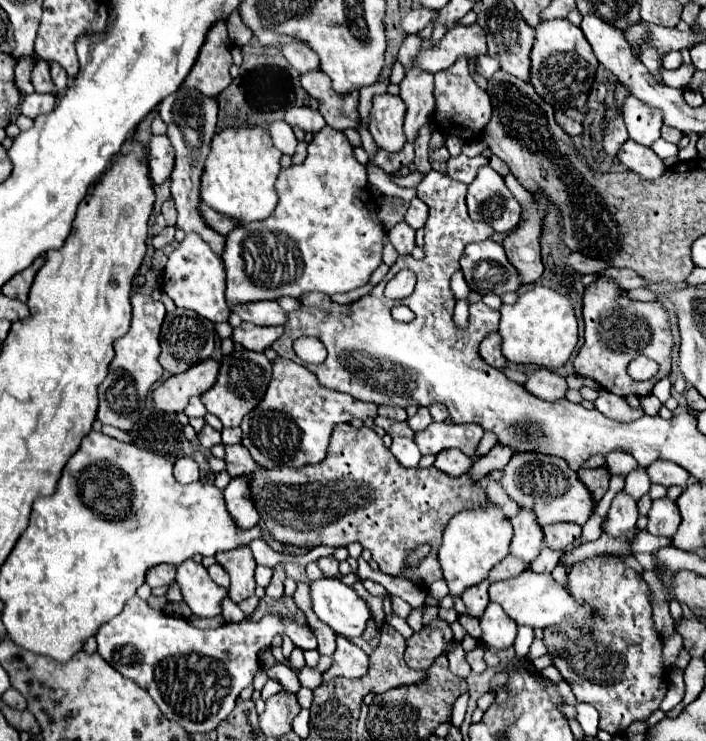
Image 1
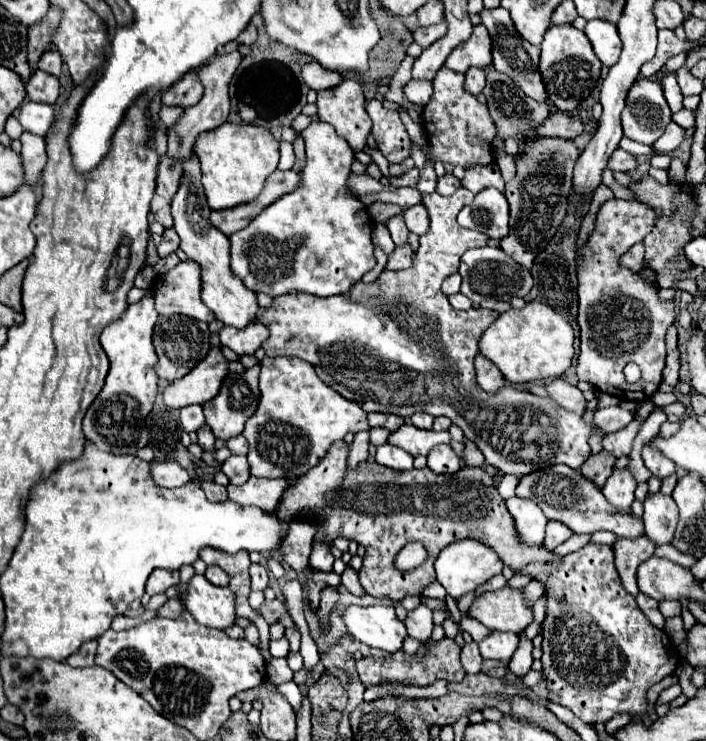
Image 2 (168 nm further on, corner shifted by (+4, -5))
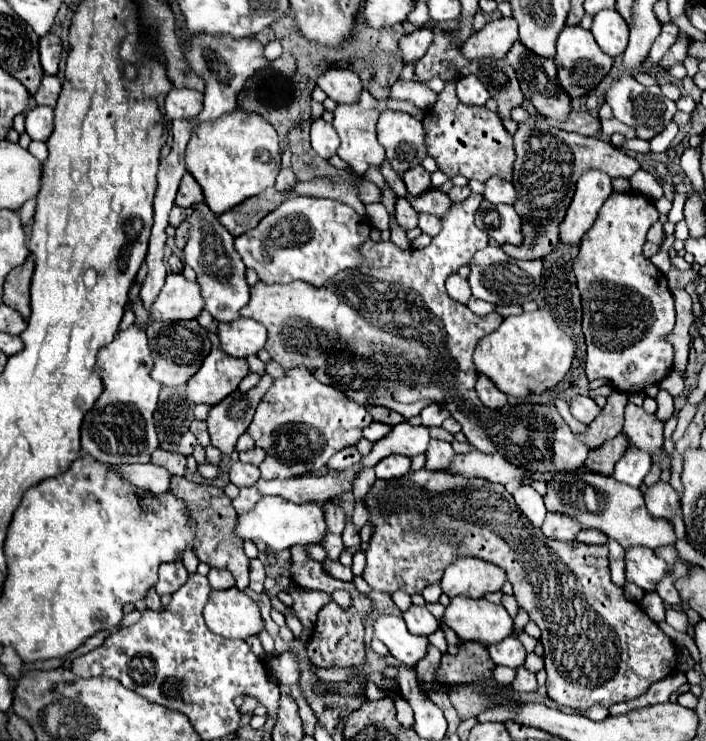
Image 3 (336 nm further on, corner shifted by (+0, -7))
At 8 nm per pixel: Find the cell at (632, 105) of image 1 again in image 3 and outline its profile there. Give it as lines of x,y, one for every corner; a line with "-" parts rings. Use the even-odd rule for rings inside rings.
625,74
621,76
607,92
605,102
613,108
613,116
617,120
621,120
623,124
631,126
639,138
643,140
653,140
657,134
661,134
665,130
665,126
671,122
671,118
677,112
677,106
673,100
669,100
663,92
661,86
643,86
639,84
633,76

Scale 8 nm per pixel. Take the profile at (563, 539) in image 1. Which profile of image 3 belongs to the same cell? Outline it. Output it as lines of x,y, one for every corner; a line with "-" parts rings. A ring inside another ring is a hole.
547,512
547,518
541,526
541,532
547,538
555,538
555,540
575,540
579,530
581,526
575,518
567,514
557,514
557,512

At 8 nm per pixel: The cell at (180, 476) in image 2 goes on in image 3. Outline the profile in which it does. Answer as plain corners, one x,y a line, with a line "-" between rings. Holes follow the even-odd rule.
123,464
123,466
115,466
115,470
127,478
131,484
153,492
153,494
163,494
169,492
171,488
171,478
173,474
169,470
165,470
163,466
155,466
155,464

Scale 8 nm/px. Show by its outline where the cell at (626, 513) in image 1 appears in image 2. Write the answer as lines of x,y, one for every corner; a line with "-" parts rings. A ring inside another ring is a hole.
615,468
607,484
603,486
603,494
617,510
627,510
635,500
633,496
635,486
637,486
637,480
629,468

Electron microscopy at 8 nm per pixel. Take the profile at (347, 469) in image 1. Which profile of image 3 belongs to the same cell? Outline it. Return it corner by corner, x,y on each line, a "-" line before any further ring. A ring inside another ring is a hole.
421,468
417,472
409,472
407,476
401,476
397,480
375,480
375,484
371,486
371,490
367,492
365,496
365,508
369,510
369,524
373,526
373,534
371,534
371,542
369,542
369,550
365,550
365,556
367,556
367,566
365,566
365,572
363,572
363,580
373,588
373,590
379,590
379,592
385,592
385,594
393,594
397,590
403,590
407,592
409,596
413,594
421,594
425,586
429,584
435,584
435,582
441,582
441,576
445,572
445,568
459,556
475,556
475,558
483,558
487,562
493,562
497,566
501,566
505,572
507,572
507,580
513,584
513,596
517,598
519,606
523,606
529,614
529,618
541,628
541,644
545,648
545,670
547,670
547,694
551,700
555,700
561,708
565,710
579,710
579,712
585,712
593,706
613,706
617,702
627,702
627,700
635,700
639,698
641,694
645,694
649,690
649,686
653,682
659,682
663,678
667,678
669,674
673,674
677,670
677,650
675,650
675,644
671,638
667,638
659,628
657,624
645,614
645,610
641,608
641,604
637,602
631,602
625,598
623,594
623,588
617,586
613,580
611,580
611,572
609,572
609,550
605,544
599,544
599,546
587,546
587,544
579,544
579,542
559,542
559,540
551,540
551,538
545,538
543,532
539,528
535,528
525,516
523,512
517,508
513,496
505,490
503,484
495,484
495,482
489,482
485,478
465,478
461,474
449,474
449,472
435,472
435,470
427,470
427,468

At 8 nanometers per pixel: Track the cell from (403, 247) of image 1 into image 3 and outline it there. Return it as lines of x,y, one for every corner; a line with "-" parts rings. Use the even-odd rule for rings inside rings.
397,198
395,218
403,230
413,230
417,226
417,212
411,208
411,204
405,198

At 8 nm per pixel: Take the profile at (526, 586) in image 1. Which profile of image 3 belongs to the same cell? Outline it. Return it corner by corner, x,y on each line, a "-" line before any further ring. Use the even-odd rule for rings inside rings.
455,596
445,610
443,624
451,626
457,632
459,640
463,640
463,642
475,640
475,642
481,642
481,644
495,644
495,642
507,638
509,634
513,634
513,618
505,610
505,606
503,604
493,604
485,598

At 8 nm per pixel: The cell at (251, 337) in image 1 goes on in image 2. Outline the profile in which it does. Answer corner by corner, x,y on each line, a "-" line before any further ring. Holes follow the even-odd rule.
251,322
243,330
237,330
233,326
223,326
219,330
221,344
231,348
233,352
237,352
239,356
253,354
263,344
267,334
269,334
269,330
261,322

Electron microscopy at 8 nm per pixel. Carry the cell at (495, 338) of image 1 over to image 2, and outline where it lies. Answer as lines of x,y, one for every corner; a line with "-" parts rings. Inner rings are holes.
481,354
475,356
475,372
477,372
477,384
489,394
497,394
505,386
503,374
497,370
493,362
487,362
487,358
483,358

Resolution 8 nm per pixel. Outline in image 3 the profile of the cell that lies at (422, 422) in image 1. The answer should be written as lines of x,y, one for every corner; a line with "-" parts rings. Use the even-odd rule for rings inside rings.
431,404
427,408
423,408
421,412
421,420
423,426
441,426
441,422
449,416
449,412
445,408
441,408
439,404

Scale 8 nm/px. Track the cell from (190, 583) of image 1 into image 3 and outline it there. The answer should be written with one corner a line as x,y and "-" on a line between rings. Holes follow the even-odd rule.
235,586
227,590
211,590
203,608
207,628
225,638
255,636
263,630
257,604

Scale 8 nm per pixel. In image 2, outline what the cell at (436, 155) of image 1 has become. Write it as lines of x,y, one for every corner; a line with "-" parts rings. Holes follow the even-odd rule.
445,174
443,178
439,178
439,184
437,184
437,192
441,196
451,196
455,194
455,190
461,186
461,182
453,176
453,174

